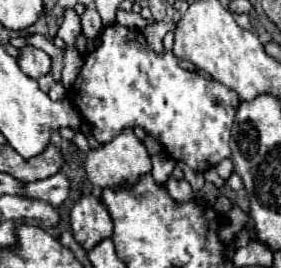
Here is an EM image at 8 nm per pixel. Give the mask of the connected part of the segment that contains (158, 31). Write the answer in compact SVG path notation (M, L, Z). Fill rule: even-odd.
M165 20L165 22L153 22L145 28L145 38L147 42L151 44L151 48L155 48L155 52L161 52L163 48L163 38L167 32L173 32L177 26L177 22L171 22L171 20Z

